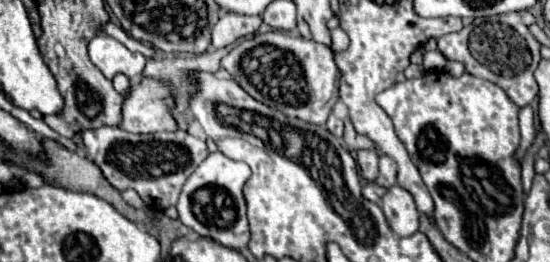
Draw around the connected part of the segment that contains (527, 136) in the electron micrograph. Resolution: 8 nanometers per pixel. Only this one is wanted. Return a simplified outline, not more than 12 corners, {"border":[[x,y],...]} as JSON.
{"border":[[530,106],[520,108],[520,148],[522,160],[534,140],[534,110]]}

